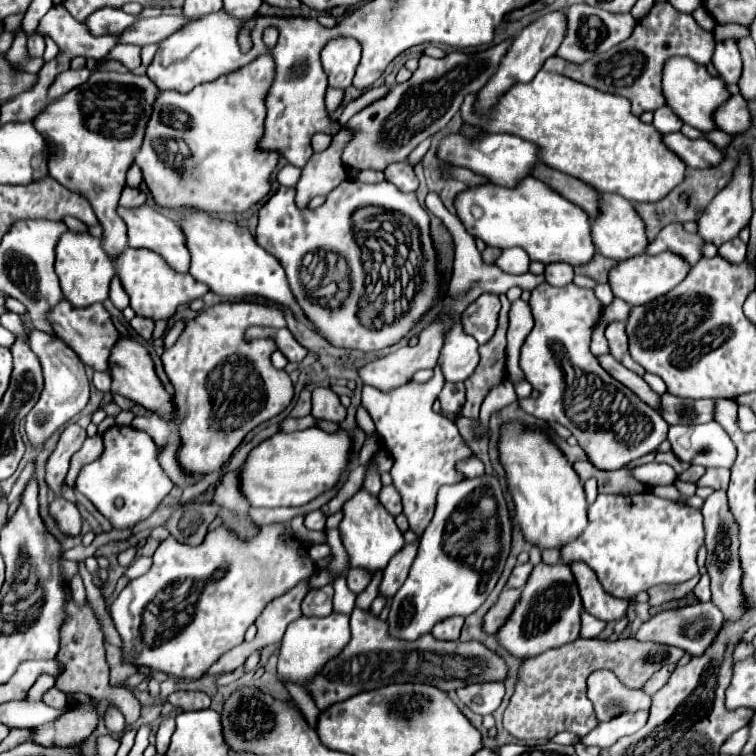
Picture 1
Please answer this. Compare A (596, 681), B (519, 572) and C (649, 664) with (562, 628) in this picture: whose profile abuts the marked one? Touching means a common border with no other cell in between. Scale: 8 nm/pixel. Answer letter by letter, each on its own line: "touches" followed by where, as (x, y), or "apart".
A: apart
B: touches (527, 578)
C: touches (552, 648)

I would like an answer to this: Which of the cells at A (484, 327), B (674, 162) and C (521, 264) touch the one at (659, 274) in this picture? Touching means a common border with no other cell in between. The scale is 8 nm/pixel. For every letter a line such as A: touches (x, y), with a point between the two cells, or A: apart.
A: apart
B: apart
C: apart

